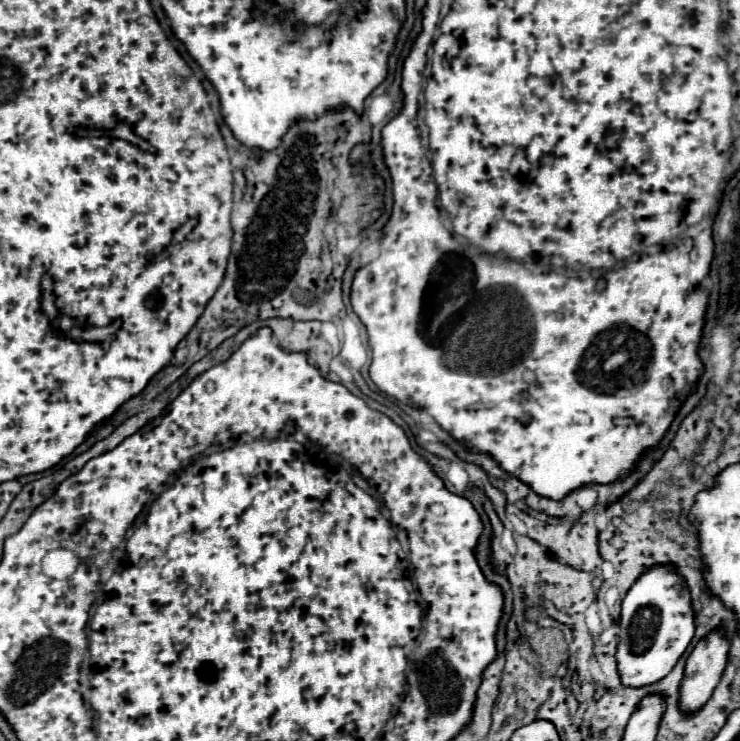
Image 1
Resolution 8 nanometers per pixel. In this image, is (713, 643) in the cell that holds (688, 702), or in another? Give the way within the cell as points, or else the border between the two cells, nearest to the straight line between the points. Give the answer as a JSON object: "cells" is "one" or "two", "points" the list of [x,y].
{"cells":"one","points":[[713,667]]}

